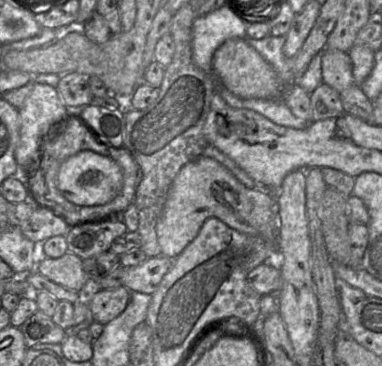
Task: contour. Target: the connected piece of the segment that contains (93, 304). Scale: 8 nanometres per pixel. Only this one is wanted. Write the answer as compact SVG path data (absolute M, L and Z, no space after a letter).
M124 286L109 290L92 290L87 297L87 303L94 322L105 326L118 317L127 307L130 293Z

